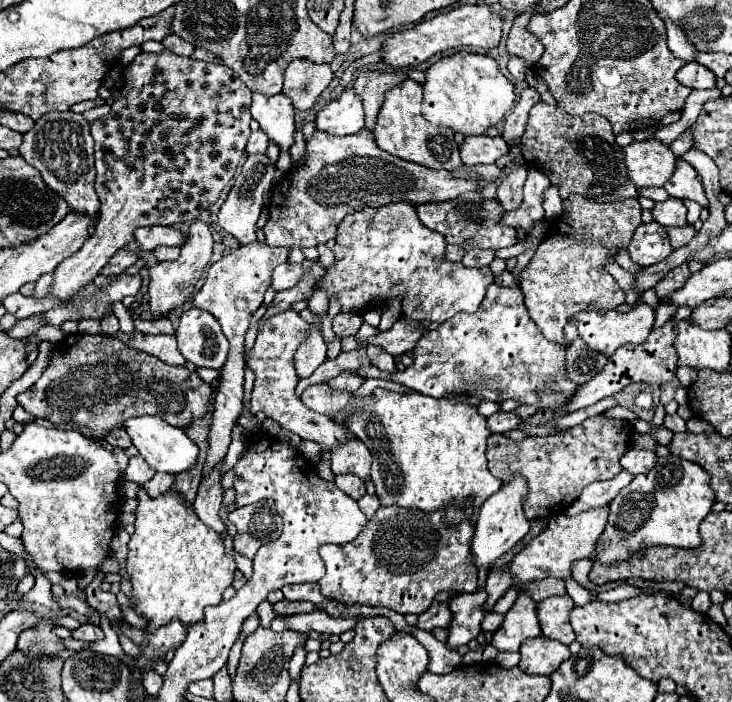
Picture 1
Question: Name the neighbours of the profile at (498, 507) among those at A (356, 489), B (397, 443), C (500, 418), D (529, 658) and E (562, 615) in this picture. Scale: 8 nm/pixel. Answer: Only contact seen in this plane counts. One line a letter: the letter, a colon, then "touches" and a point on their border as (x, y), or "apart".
A: apart
B: touches (485, 500)
C: apart
D: apart
E: apart

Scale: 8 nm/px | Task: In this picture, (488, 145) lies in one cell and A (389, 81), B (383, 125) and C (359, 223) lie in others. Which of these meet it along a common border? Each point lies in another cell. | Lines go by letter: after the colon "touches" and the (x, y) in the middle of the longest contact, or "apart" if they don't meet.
A: apart
B: touches (460, 156)
C: apart

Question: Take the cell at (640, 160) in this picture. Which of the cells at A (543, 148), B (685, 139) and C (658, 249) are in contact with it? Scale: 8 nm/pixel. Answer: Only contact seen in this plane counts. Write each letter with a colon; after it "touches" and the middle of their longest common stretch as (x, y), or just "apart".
A: touches (627, 170)
B: touches (673, 151)
C: apart

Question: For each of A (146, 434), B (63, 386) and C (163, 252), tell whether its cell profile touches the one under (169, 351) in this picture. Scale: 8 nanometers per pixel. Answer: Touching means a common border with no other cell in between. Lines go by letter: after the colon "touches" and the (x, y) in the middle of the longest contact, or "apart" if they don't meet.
A: apart
B: touches (145, 352)
C: apart

